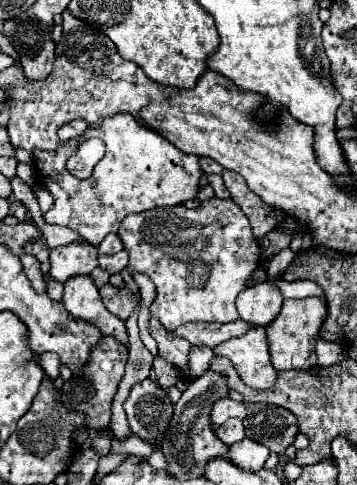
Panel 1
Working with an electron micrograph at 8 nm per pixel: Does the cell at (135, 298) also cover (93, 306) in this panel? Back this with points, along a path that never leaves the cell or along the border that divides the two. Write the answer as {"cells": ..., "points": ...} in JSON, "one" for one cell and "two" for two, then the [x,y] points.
{"cells":"two","points":[[99,288],[99,293],[101,294],[101,299],[103,300],[105,307],[111,313],[113,313],[113,315],[119,317],[119,319],[125,320]]}

